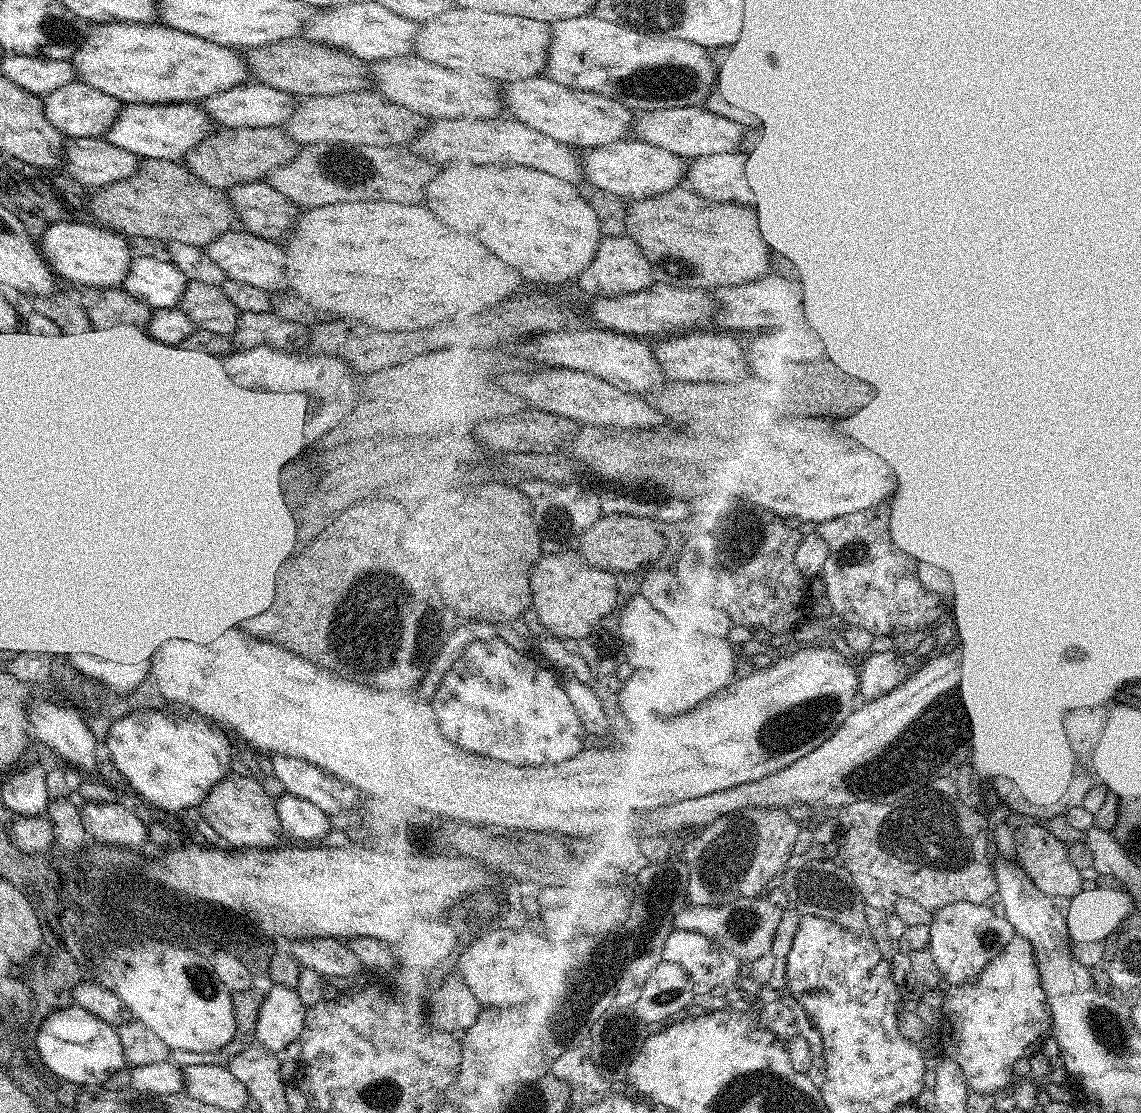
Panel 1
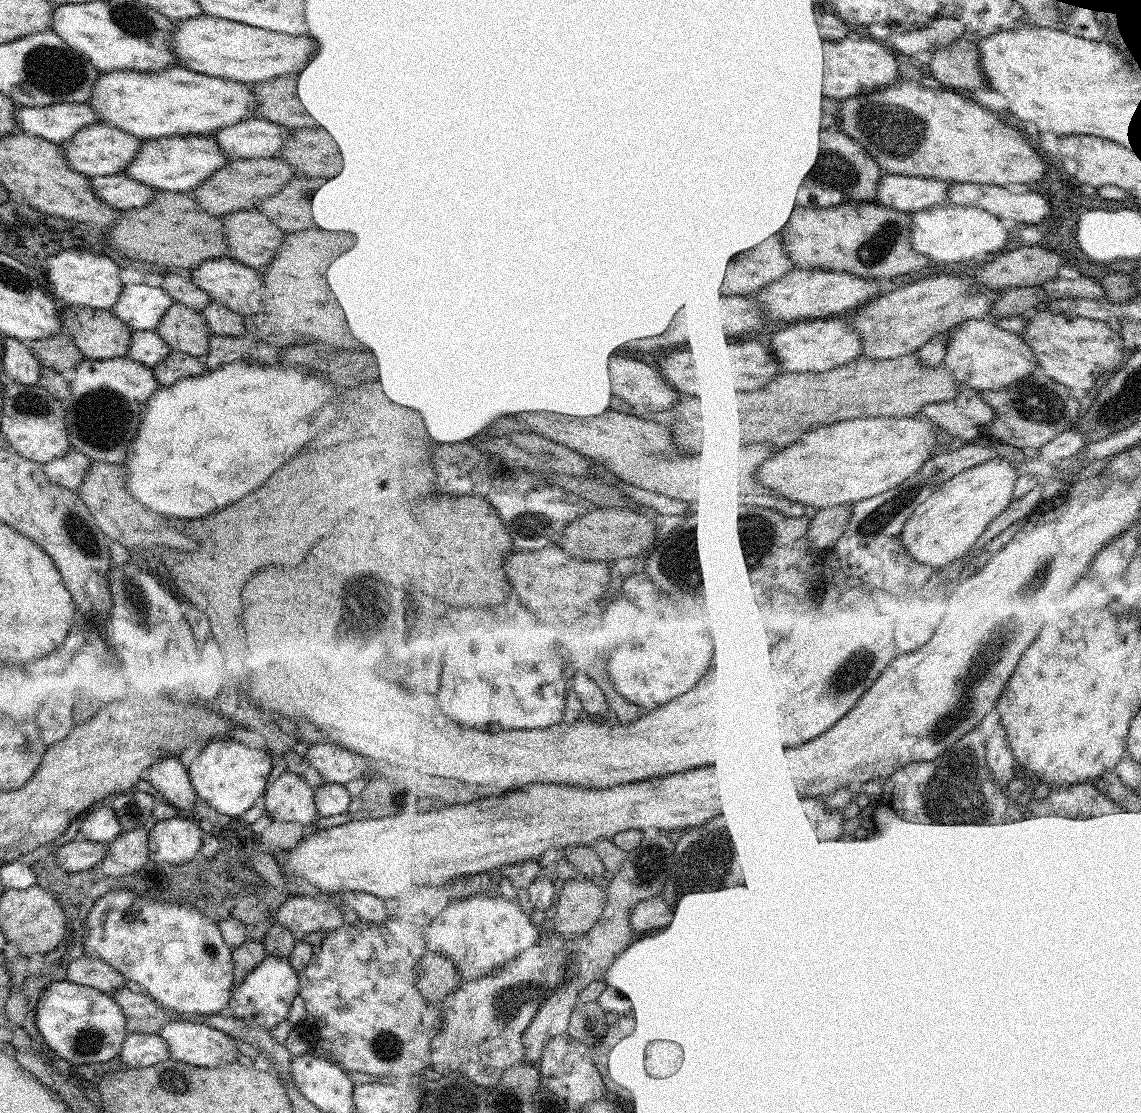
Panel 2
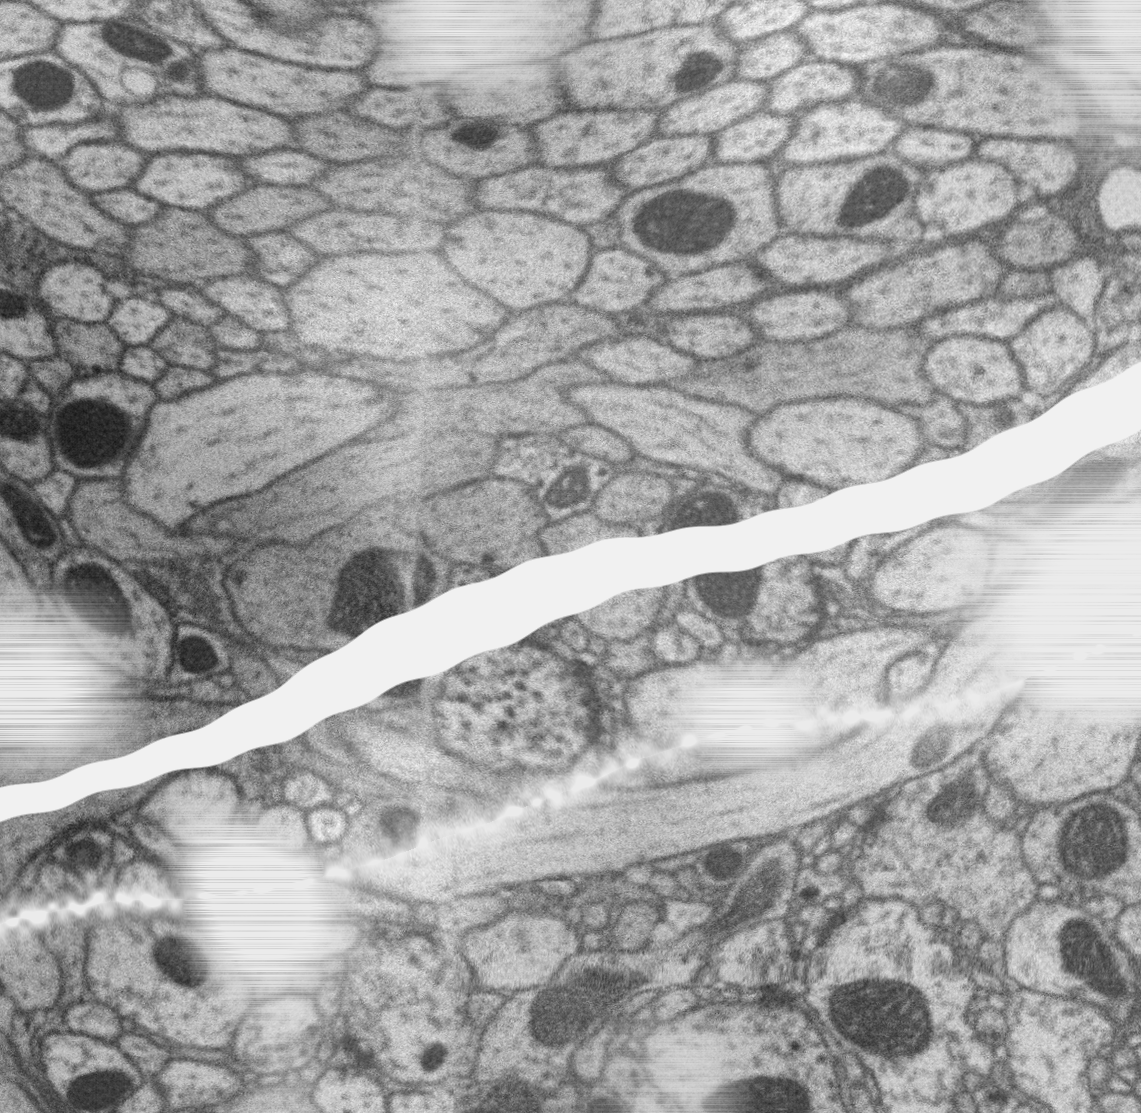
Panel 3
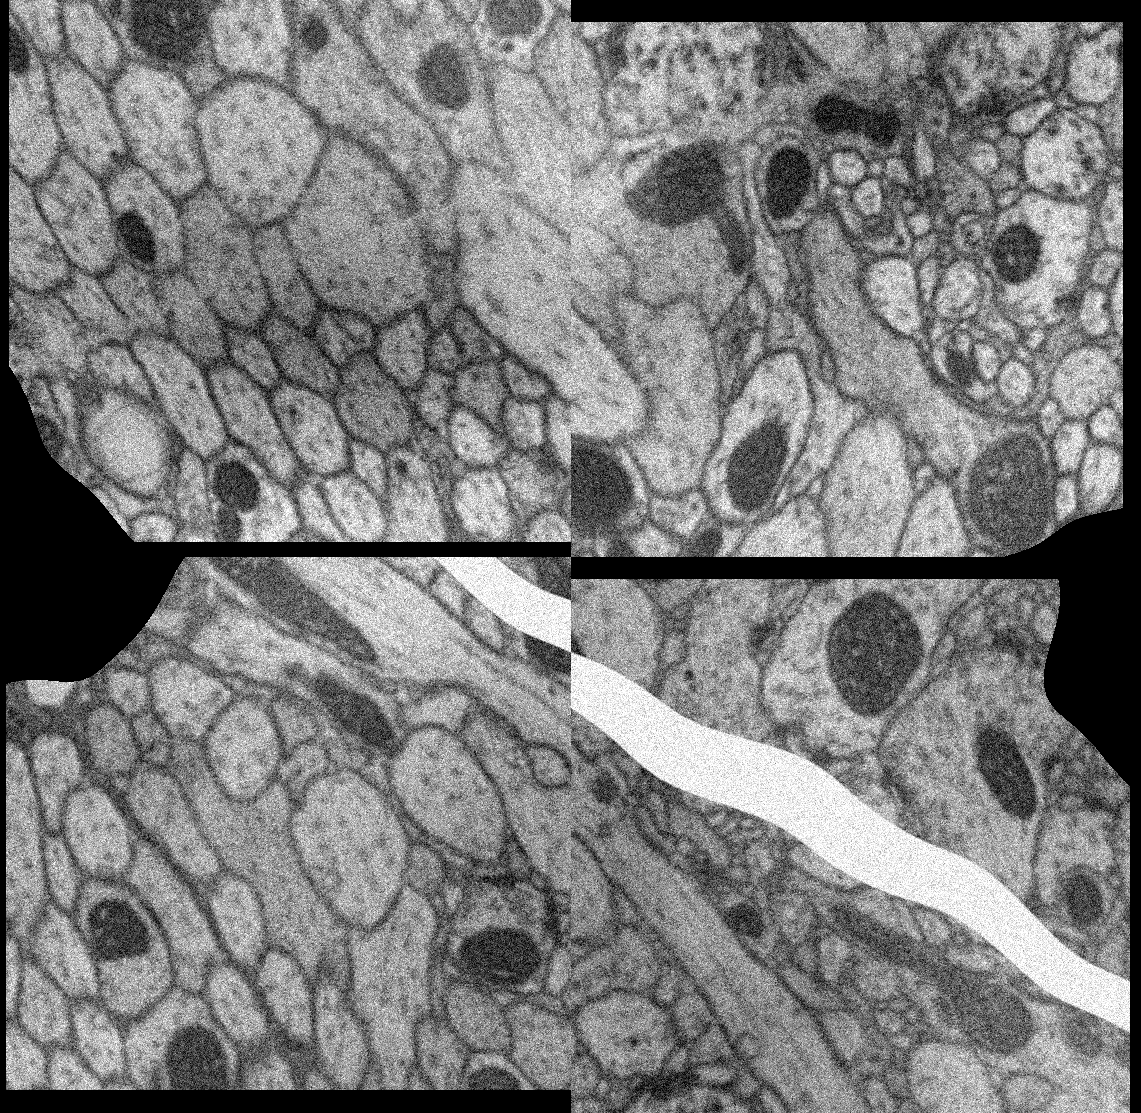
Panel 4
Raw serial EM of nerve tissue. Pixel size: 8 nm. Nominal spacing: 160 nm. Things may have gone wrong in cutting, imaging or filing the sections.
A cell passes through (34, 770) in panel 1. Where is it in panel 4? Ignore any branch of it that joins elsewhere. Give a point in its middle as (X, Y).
(988, 362)

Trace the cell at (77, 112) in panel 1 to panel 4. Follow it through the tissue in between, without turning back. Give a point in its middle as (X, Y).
(359, 512)

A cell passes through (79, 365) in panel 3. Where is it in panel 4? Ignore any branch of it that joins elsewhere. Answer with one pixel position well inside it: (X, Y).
(535, 480)

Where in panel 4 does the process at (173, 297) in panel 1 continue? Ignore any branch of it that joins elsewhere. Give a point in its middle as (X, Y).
(476, 443)

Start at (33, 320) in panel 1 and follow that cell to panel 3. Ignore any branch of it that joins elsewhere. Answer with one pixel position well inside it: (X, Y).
(9, 374)

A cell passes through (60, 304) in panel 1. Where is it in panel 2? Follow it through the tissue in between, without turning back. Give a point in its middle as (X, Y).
(61, 354)

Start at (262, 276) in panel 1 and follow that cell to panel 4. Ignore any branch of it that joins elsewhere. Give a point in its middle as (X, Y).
(401, 348)

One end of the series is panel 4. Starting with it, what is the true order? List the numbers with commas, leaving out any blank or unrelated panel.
4, 3, 2, 1

